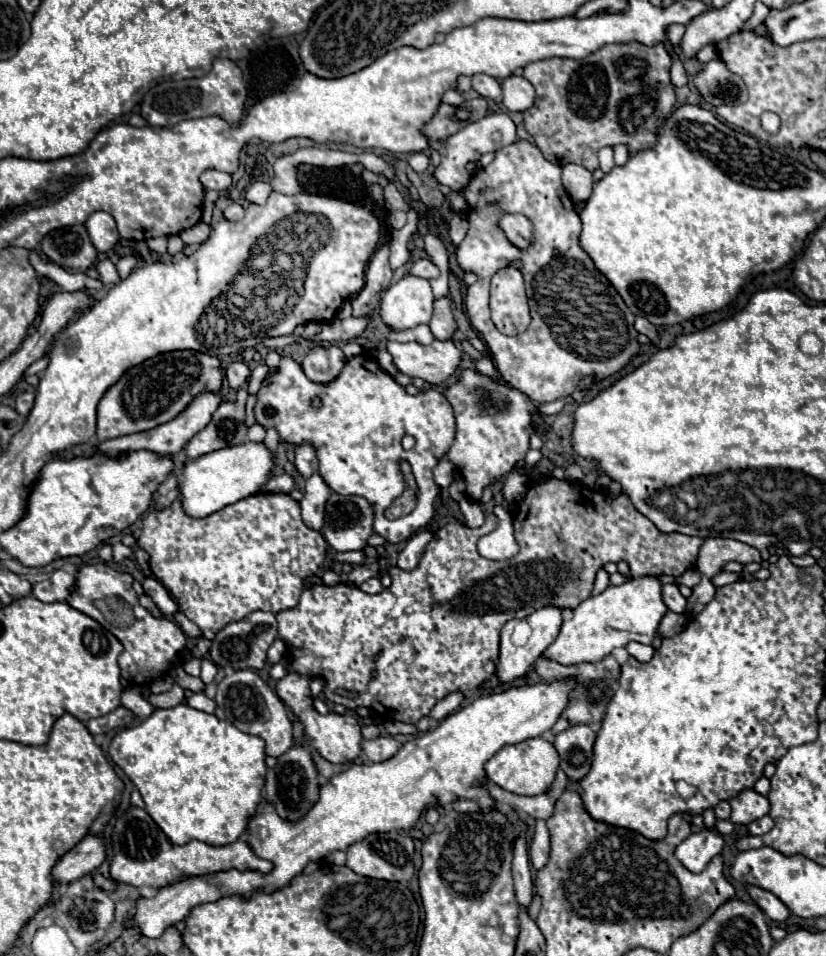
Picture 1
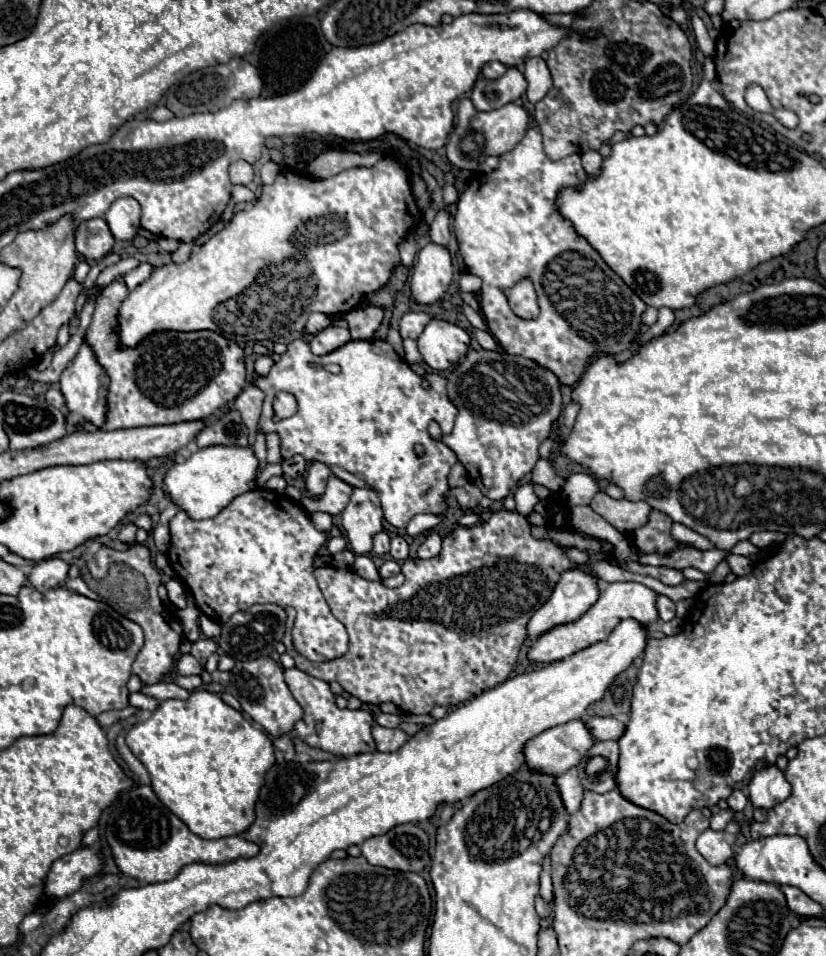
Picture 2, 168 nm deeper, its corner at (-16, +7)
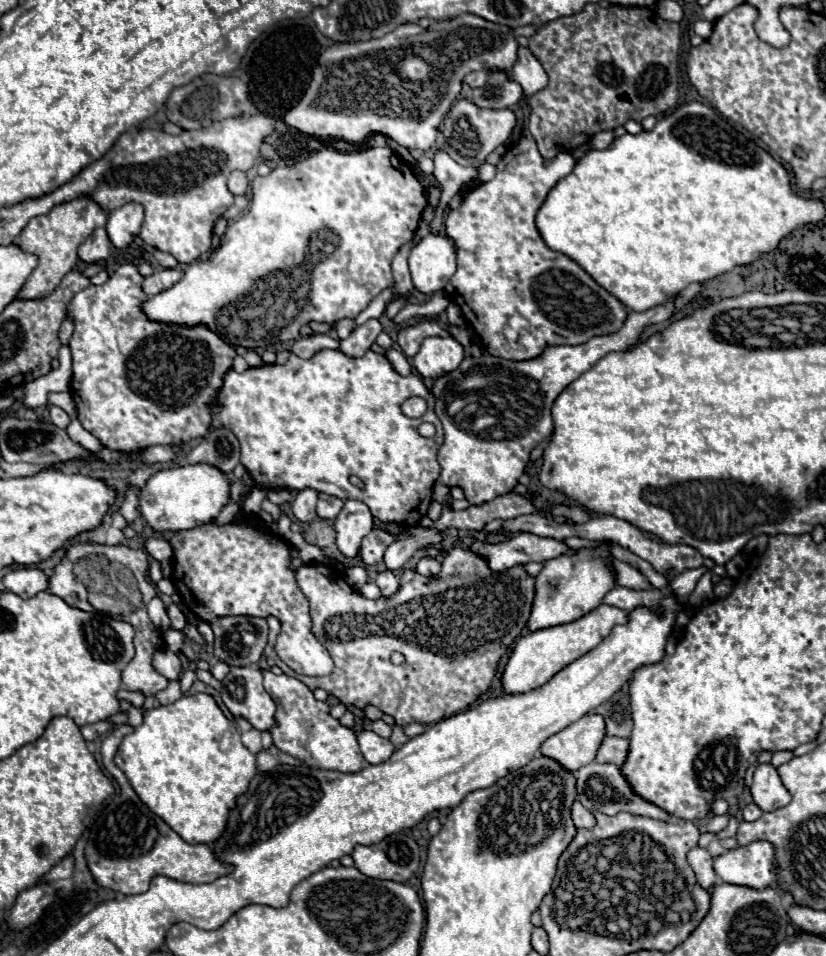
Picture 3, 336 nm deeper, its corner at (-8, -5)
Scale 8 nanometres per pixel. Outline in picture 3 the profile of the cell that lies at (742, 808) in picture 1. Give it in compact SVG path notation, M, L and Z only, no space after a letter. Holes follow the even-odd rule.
M760 764L756 768L750 794L752 794L752 802L762 812L774 812L790 802L790 794L782 786L780 776L772 764Z

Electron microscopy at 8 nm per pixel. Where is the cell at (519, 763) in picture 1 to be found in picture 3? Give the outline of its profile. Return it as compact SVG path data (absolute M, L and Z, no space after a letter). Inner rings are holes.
M586 714L578 722L544 740L540 754L556 760L564 770L576 772L594 760L604 734L602 716Z

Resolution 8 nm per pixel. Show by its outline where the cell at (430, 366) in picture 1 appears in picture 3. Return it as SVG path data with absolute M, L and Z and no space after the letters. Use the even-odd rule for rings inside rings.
M452 336L426 338L412 358L416 372L424 378L440 378L460 366L464 360L464 348Z

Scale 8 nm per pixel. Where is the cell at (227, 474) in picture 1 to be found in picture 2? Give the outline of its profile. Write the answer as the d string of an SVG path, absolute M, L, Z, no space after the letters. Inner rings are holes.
M208 446L194 452L182 464L172 464L172 468L164 476L164 492L178 508L192 516L192 520L212 518L222 508L226 508L228 502L232 502L236 496L256 488L256 484L252 484L256 478L256 468L258 460L252 448L248 446Z

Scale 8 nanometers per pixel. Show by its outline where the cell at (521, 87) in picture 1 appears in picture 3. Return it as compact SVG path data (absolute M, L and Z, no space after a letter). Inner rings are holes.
M522 46L518 50L518 62L512 68L512 80L522 86L524 100L534 96L548 84L548 76L540 66L540 62L532 56L528 48L522 48Z

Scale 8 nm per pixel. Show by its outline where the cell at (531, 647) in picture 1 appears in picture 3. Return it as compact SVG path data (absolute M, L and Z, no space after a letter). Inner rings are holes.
M602 546L596 550L578 550L578 554L558 556L556 560L544 562L542 572L536 576L536 598L528 620L528 630L536 632L542 628L574 622L600 606L606 592L616 586L608 560L608 548Z

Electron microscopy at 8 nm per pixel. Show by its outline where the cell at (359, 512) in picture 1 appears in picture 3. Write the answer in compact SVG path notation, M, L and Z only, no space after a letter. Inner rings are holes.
M346 500L342 512L334 522L334 528L338 532L336 536L338 550L346 558L356 558L360 550L360 542L372 530L372 526L374 522L368 506L360 500Z

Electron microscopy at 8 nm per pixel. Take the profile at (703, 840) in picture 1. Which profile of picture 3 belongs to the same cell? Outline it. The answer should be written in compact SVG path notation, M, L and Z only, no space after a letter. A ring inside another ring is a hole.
M692 848L688 852L688 862L692 866L692 870L696 872L696 878L700 882L702 888L712 888L716 882L716 872L714 872L714 856L706 850L706 848Z

